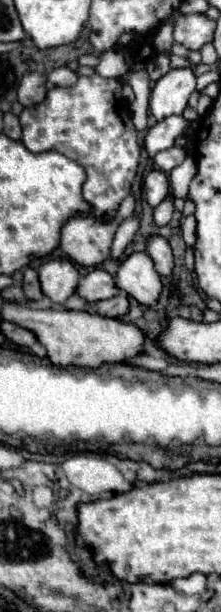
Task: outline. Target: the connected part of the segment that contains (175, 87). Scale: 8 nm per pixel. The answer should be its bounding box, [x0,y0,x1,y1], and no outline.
[149,68,195,122]

